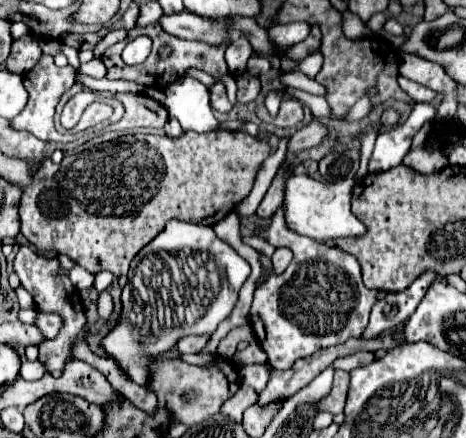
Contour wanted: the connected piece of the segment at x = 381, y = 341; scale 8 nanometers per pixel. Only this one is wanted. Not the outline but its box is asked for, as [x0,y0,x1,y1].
[257,334,397,404]

